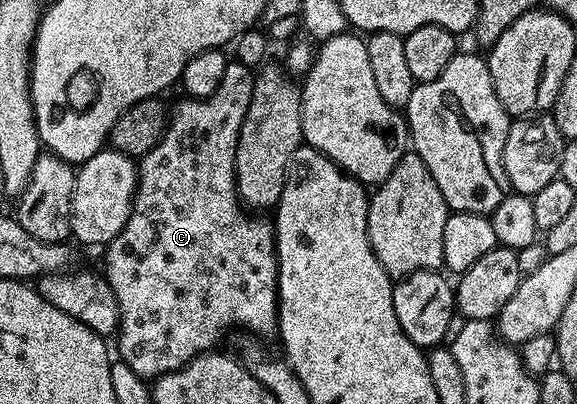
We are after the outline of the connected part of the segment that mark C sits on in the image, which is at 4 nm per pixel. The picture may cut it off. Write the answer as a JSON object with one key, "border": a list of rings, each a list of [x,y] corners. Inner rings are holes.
{"border":[[[231,59],[225,67],[225,75],[221,83],[217,84],[216,91],[203,100],[184,99],[176,109],[172,108],[169,113],[167,129],[163,138],[145,156],[138,158],[137,168],[139,171],[139,186],[135,188],[135,198],[131,204],[131,214],[121,227],[119,234],[105,246],[107,253],[103,257],[102,272],[107,278],[109,287],[117,299],[119,308],[119,337],[118,360],[123,361],[139,377],[154,379],[162,373],[168,373],[174,369],[180,369],[185,363],[199,356],[200,353],[210,353],[216,348],[219,340],[226,338],[229,331],[238,327],[240,330],[256,335],[274,334],[277,329],[277,306],[279,304],[279,264],[275,254],[275,230],[272,222],[267,221],[266,216],[252,215],[239,200],[239,193],[235,189],[235,152],[237,151],[237,139],[241,131],[241,123],[245,111],[249,111],[249,99],[253,99],[253,87],[255,86],[255,73],[252,66],[243,65],[241,62]]]}

